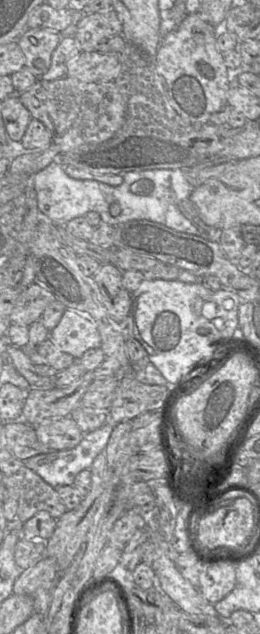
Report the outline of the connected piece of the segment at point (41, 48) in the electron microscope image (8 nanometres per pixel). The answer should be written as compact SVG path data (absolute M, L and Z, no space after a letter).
M29 28L18 38L17 43L25 58L24 65L37 78L49 69L52 53L60 40L60 32Z

